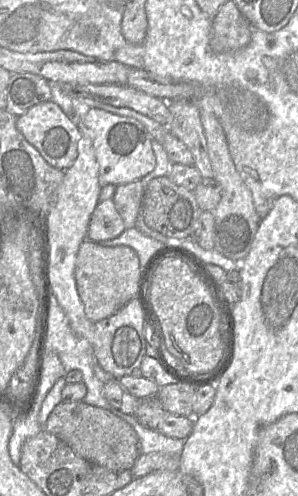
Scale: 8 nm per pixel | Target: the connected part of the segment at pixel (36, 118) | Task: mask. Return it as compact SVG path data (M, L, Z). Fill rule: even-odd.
M47 101L29 108L16 118L16 126L24 138L52 167L65 171L76 160L81 133L72 119L54 102Z

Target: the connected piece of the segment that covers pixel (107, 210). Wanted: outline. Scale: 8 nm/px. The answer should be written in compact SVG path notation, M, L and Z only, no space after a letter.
M113 199L101 201L95 207L88 224L87 239L93 242L118 237L125 230Z

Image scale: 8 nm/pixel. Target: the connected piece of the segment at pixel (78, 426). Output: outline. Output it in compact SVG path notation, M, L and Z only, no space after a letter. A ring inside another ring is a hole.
M83 401L60 402L49 415L44 429L62 439L80 457L116 473L131 470L141 455L141 443L134 428L111 411Z

